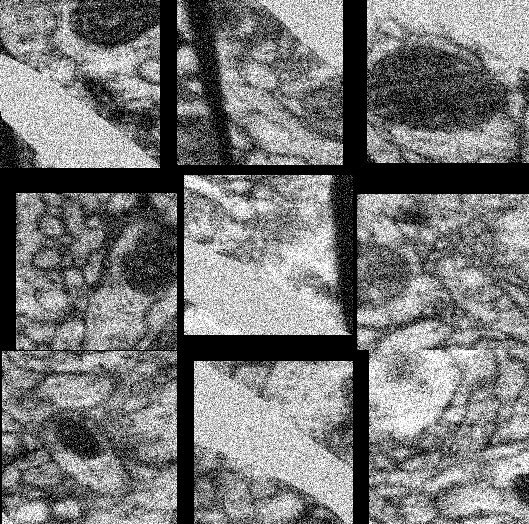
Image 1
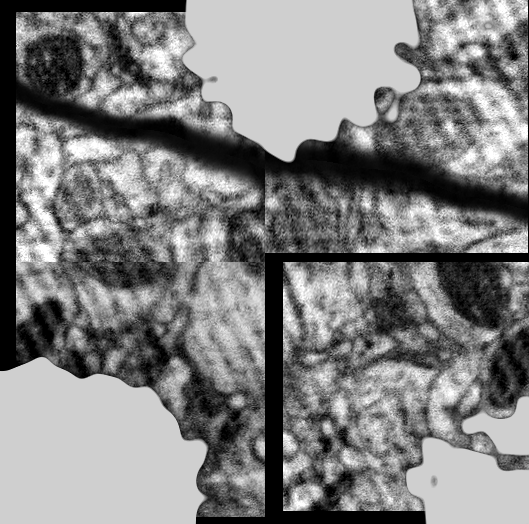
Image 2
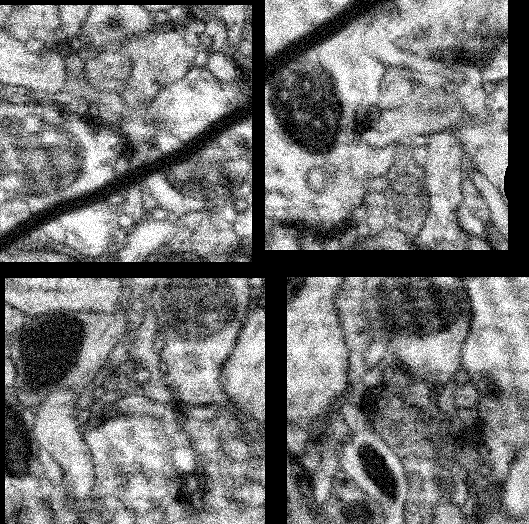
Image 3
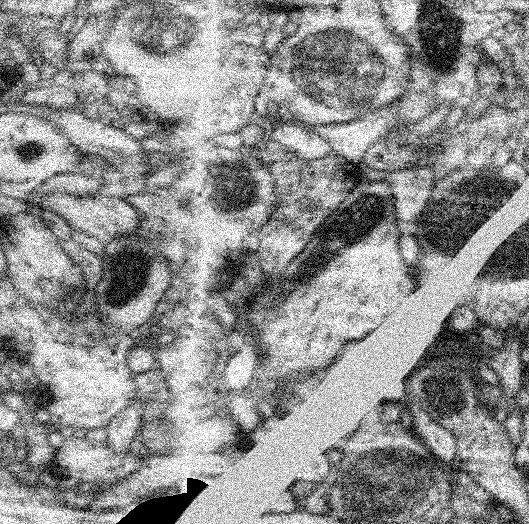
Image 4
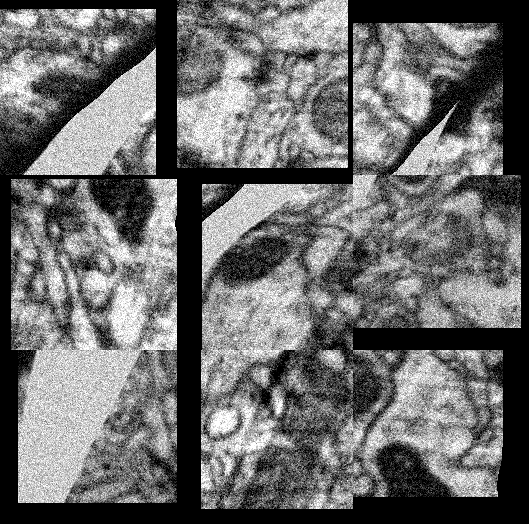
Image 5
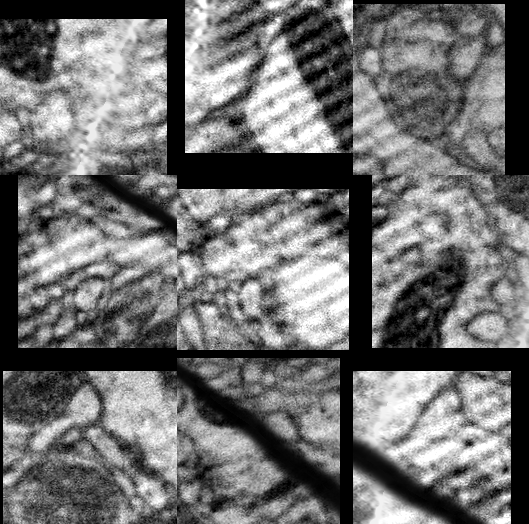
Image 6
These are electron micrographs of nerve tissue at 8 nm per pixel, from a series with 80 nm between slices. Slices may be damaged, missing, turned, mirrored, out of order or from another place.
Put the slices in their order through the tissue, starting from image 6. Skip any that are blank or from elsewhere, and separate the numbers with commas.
6, 1, 4, 5, 2, 3

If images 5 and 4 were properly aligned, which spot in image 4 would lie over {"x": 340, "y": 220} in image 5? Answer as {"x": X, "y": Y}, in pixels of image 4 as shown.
{"x": 431, "y": 166}

